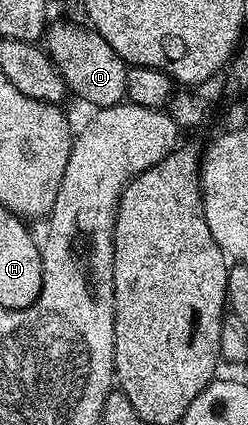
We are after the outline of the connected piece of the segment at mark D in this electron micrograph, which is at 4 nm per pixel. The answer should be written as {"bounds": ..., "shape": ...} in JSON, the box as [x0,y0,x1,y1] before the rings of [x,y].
{"bounds":[44,21,128,108],"shape":[[[51,21],[44,35],[44,49],[73,93],[75,90],[94,108],[115,106],[126,98],[128,63],[114,51],[108,40],[104,40],[104,36],[83,26],[77,26],[74,22]]]}

